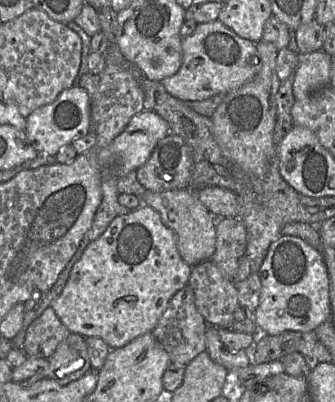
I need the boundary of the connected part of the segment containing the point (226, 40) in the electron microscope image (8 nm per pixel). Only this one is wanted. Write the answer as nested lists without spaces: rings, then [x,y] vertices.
[[[218,19],[200,23],[190,36],[182,38],[180,69],[160,83],[170,95],[182,101],[202,101],[213,96],[224,96],[255,77],[261,64],[260,58],[259,63],[252,63],[254,56],[258,57],[255,43],[241,38]]]

